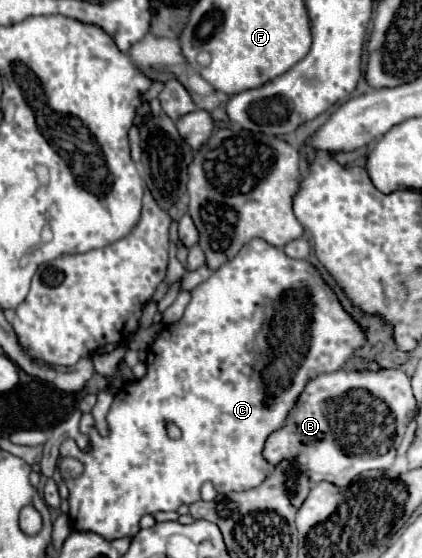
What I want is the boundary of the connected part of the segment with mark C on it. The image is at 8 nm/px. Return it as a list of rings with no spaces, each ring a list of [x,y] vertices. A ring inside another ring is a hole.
[[[251,240],[239,250],[233,260],[213,270],[205,282],[191,290],[191,302],[185,308],[183,318],[177,324],[165,326],[149,346],[147,374],[141,380],[135,380],[129,386],[121,388],[113,398],[107,414],[107,436],[101,436],[97,432],[91,414],[83,414],[79,430],[91,436],[93,450],[89,454],[83,454],[71,438],[61,444],[61,456],[77,458],[85,466],[81,476],[67,482],[71,506],[69,518],[73,522],[73,528],[79,532],[95,532],[107,540],[123,536],[133,538],[139,532],[139,520],[145,514],[177,510],[181,504],[189,506],[197,502],[199,490],[207,480],[213,482],[219,494],[233,490],[241,492],[259,486],[273,468],[263,458],[267,436],[283,428],[287,422],[287,412],[295,406],[295,400],[301,396],[309,380],[327,372],[341,370],[345,362],[365,346],[365,342],[365,330],[351,318],[349,312],[345,312],[337,300],[337,294],[323,282],[321,272],[313,264],[307,260],[289,258],[281,248],[275,248],[265,240]],[[289,288],[309,290],[311,304],[307,304],[307,292],[287,292],[287,296],[279,300],[279,296]],[[267,308],[275,308],[273,316],[267,316]],[[257,332],[261,340],[255,344]],[[165,422],[173,422],[181,428],[179,440],[171,440],[167,436]]]

